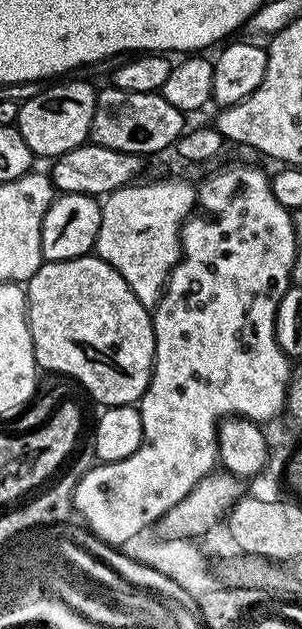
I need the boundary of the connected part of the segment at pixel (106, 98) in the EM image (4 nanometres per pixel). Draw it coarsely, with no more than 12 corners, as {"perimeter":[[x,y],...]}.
{"perimeter":[[97,90],[95,145],[169,150],[187,118],[161,92]]}

